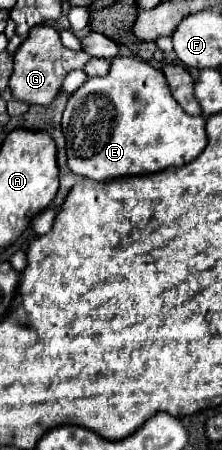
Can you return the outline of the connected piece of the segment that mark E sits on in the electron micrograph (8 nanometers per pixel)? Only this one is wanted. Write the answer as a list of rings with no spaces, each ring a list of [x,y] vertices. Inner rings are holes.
[[[114,57],[108,75],[90,77],[68,99],[62,117],[68,167],[96,181],[180,167],[194,161],[206,147],[204,125],[204,117],[190,117],[180,109],[160,69],[136,57]]]

